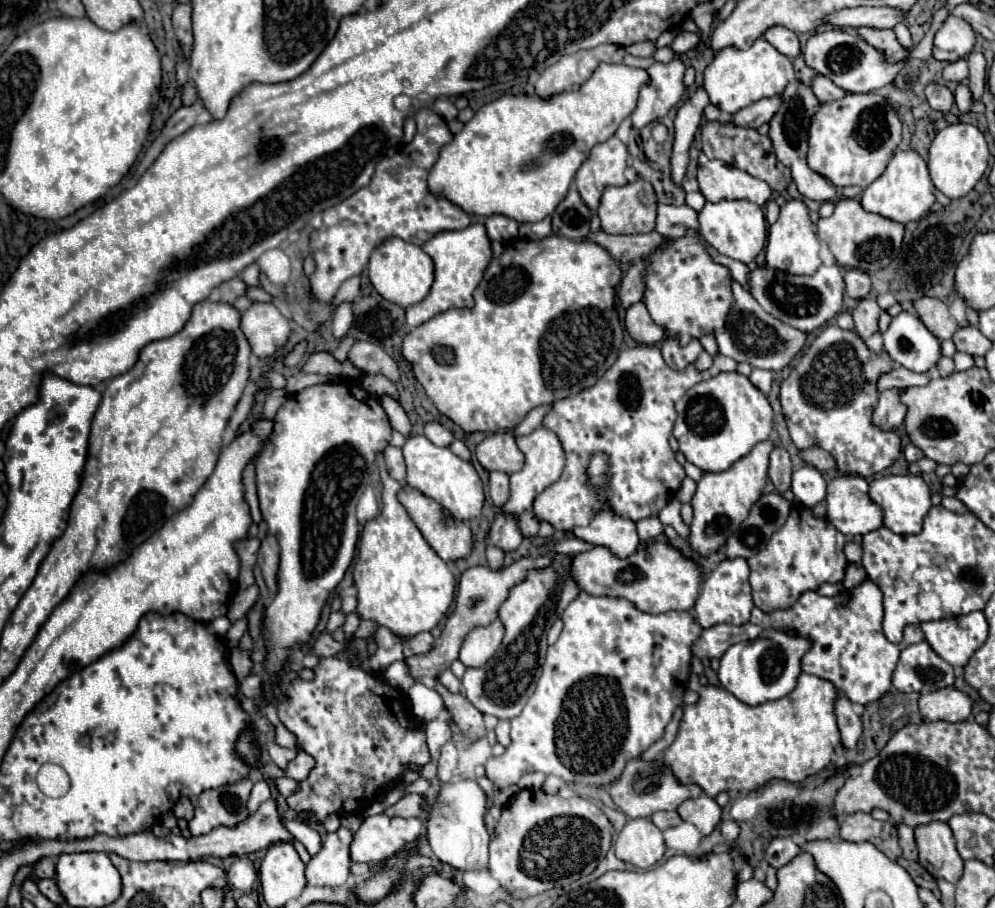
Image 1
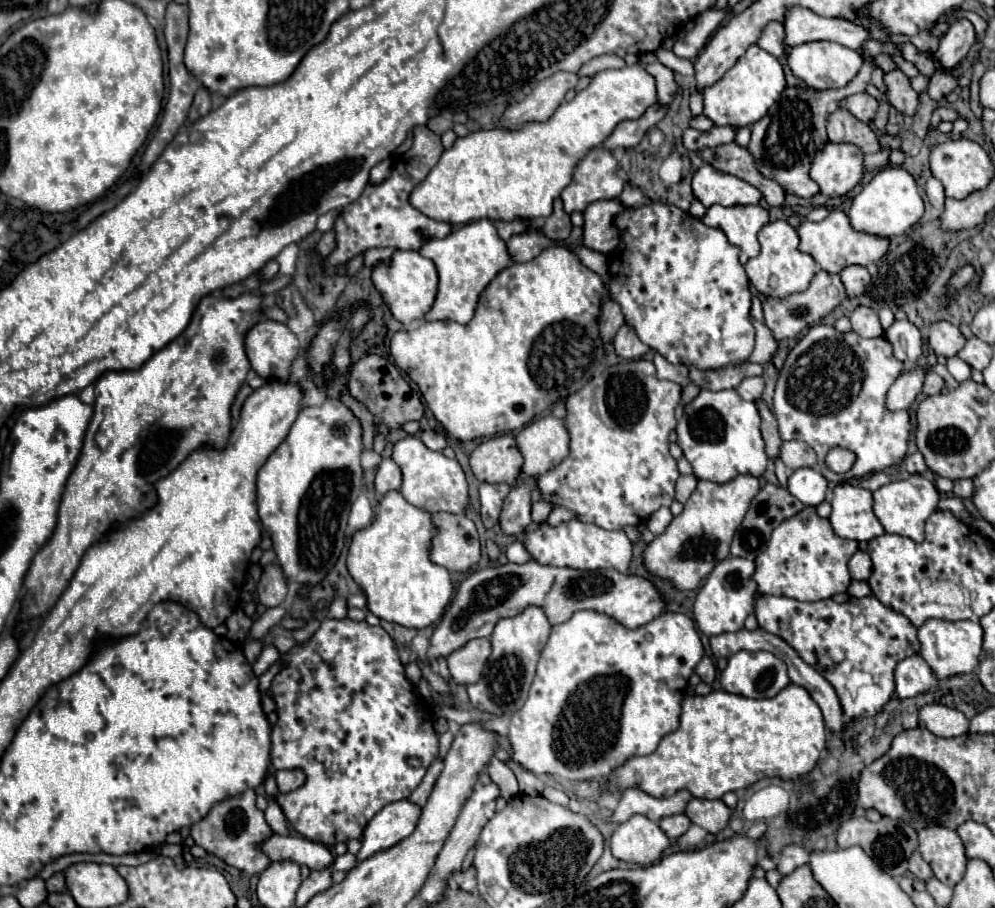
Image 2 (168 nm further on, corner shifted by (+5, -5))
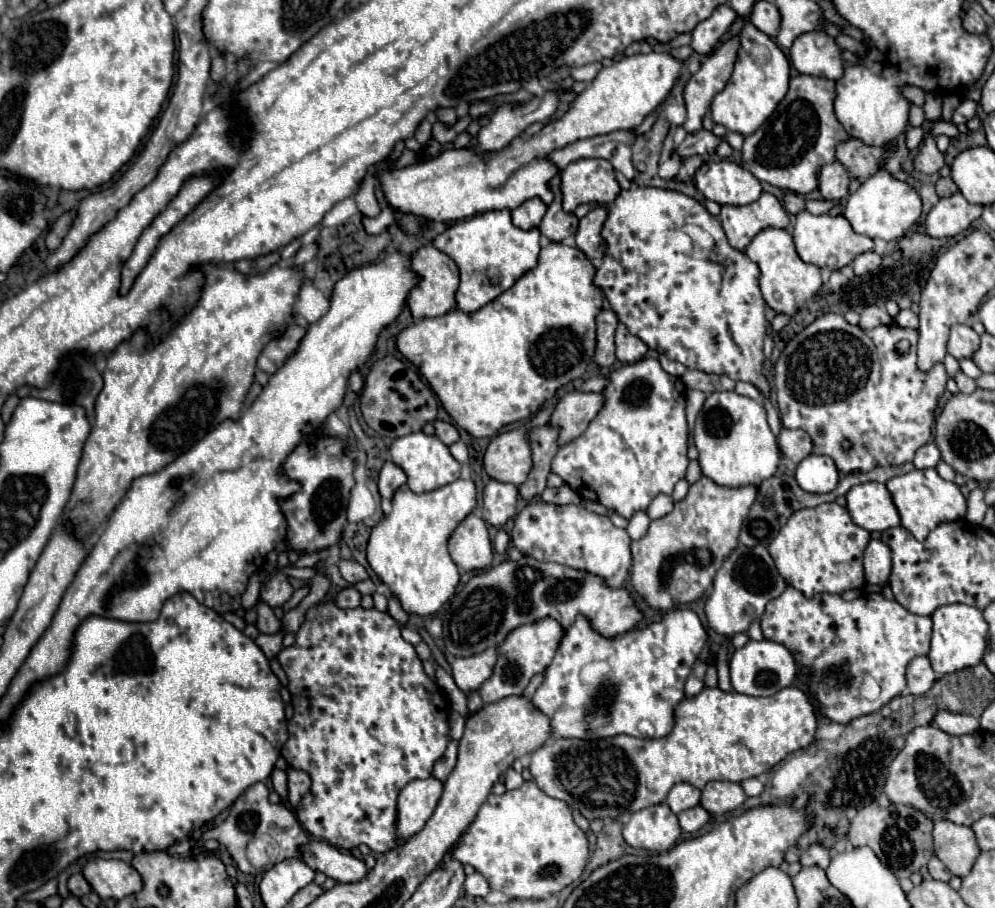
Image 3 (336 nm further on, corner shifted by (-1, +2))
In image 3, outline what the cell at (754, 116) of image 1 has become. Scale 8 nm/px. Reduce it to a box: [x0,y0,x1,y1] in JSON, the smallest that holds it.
[676,130,720,158]

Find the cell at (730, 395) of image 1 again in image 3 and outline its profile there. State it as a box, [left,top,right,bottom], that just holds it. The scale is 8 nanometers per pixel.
[694,392,780,488]

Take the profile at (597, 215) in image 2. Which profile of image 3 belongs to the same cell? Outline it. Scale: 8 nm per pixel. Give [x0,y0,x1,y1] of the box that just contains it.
[574,208,606,260]

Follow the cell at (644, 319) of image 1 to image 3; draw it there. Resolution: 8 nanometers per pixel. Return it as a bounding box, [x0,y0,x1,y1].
[614,324,648,364]

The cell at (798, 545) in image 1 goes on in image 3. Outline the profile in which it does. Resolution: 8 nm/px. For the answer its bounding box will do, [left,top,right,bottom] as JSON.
[768,502,870,598]

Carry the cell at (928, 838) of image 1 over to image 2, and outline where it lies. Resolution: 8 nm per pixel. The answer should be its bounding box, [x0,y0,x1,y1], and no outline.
[918,825,966,887]

